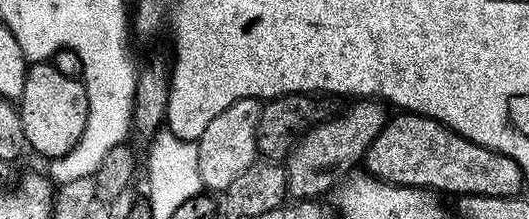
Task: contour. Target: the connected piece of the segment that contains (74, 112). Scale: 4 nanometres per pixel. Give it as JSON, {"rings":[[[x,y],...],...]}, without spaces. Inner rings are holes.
{"rings":[[[37,62],[30,67],[19,111],[26,145],[41,156],[50,156],[53,162],[74,151],[84,141],[85,130],[91,124],[84,83],[76,76],[59,74],[52,62]]]}

